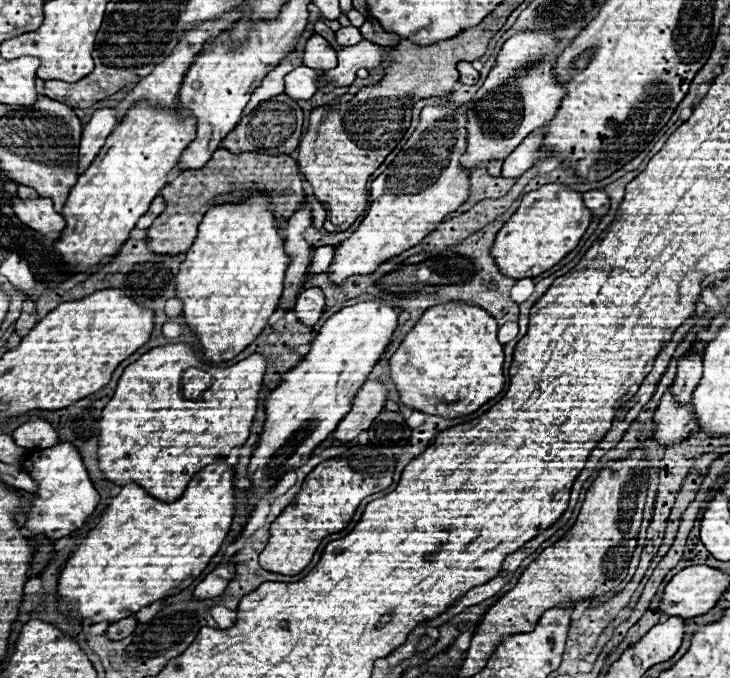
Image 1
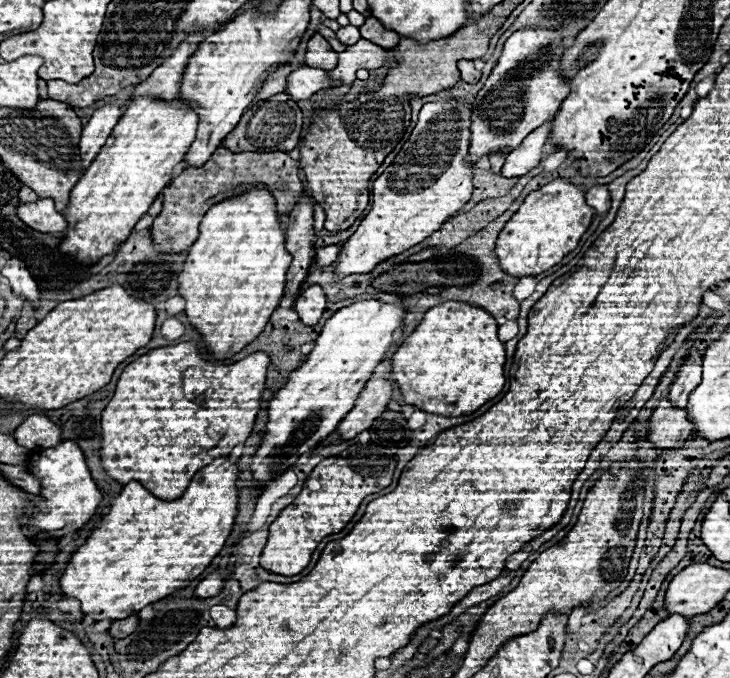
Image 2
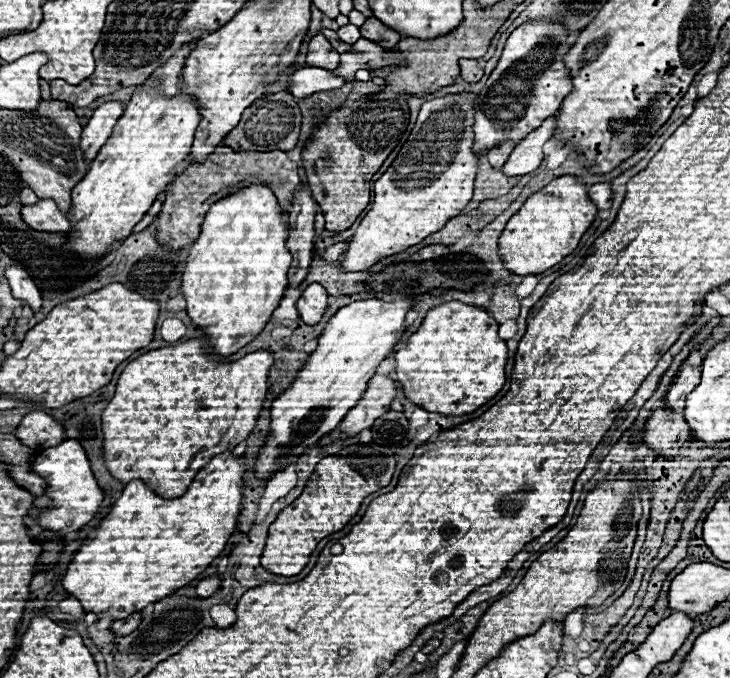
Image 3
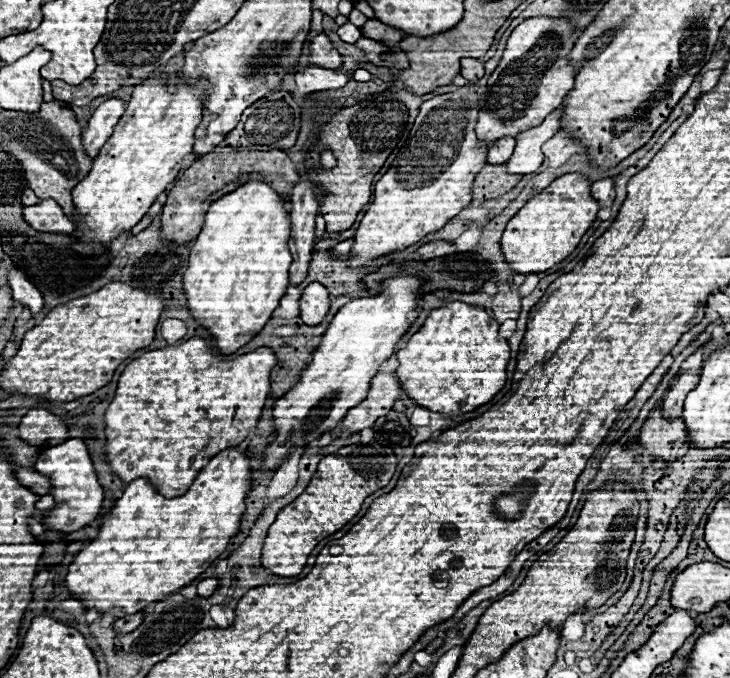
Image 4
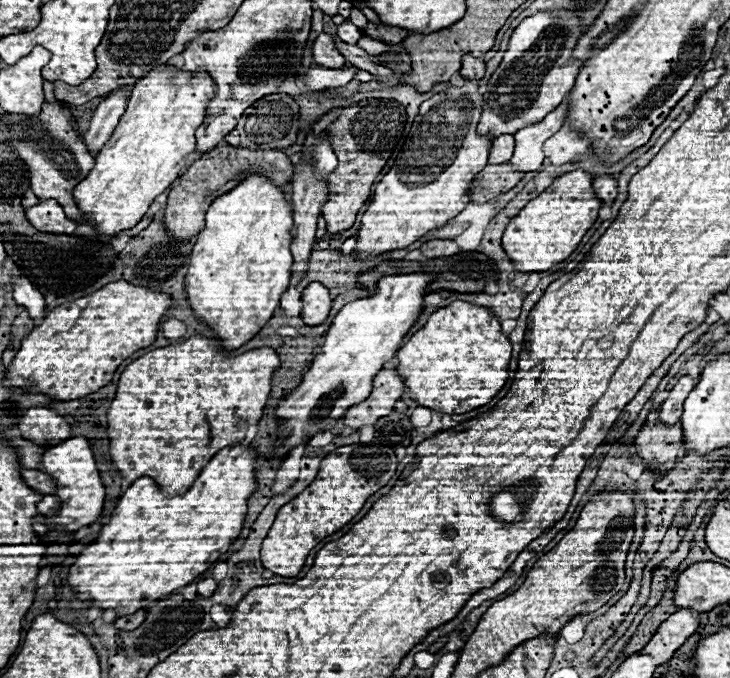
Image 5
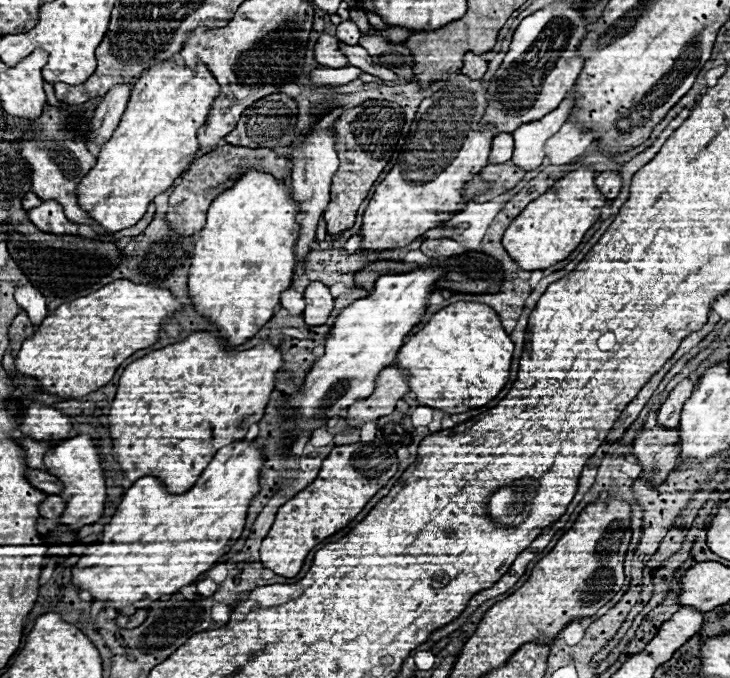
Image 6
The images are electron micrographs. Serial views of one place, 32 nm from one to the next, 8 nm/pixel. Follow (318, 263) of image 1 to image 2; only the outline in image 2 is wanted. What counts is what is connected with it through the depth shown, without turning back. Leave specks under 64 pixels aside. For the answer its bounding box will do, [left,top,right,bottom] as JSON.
[316,244,344,264]

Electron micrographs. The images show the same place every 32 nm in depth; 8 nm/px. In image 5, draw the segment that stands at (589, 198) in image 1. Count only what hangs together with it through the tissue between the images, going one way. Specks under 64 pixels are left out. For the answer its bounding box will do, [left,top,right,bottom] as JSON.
[596,174,618,206]

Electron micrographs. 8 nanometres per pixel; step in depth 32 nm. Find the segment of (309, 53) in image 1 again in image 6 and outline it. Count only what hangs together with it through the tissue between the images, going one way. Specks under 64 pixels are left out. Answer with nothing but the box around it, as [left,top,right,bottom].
[314,34,348,68]

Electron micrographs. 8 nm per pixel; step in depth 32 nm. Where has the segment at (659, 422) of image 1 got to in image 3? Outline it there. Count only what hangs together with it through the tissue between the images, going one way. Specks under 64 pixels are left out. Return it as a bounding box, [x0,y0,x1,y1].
[642,400,688,458]

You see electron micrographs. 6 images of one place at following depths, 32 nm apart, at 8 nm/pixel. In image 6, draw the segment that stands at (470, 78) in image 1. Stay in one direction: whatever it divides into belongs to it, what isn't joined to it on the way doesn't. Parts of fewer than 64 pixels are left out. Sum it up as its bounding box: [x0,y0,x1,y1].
[460,52,488,80]

